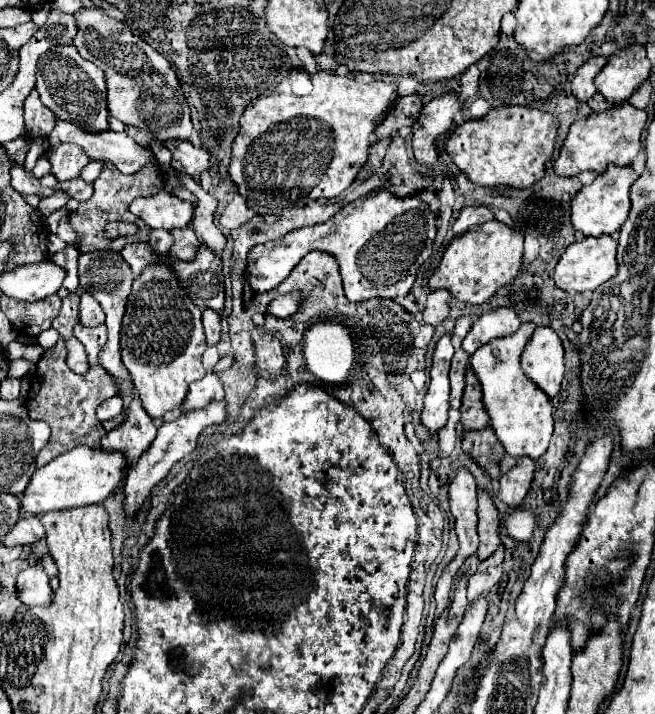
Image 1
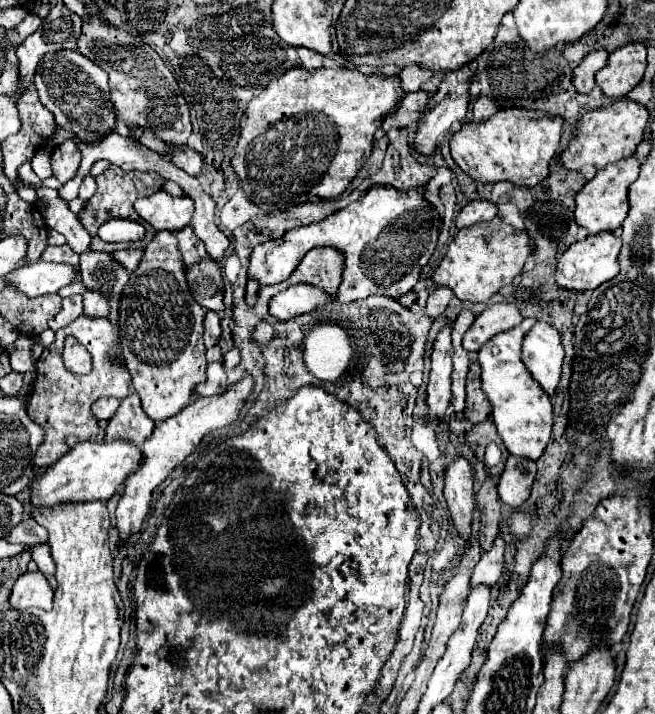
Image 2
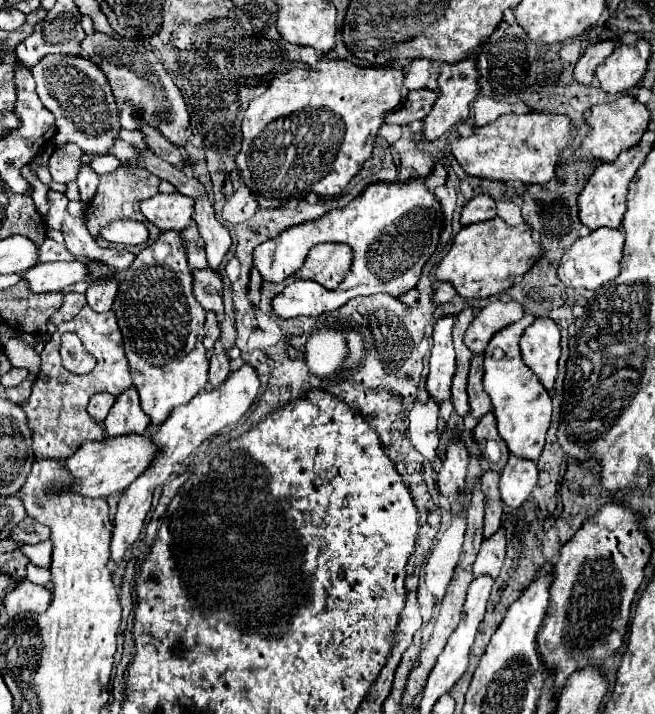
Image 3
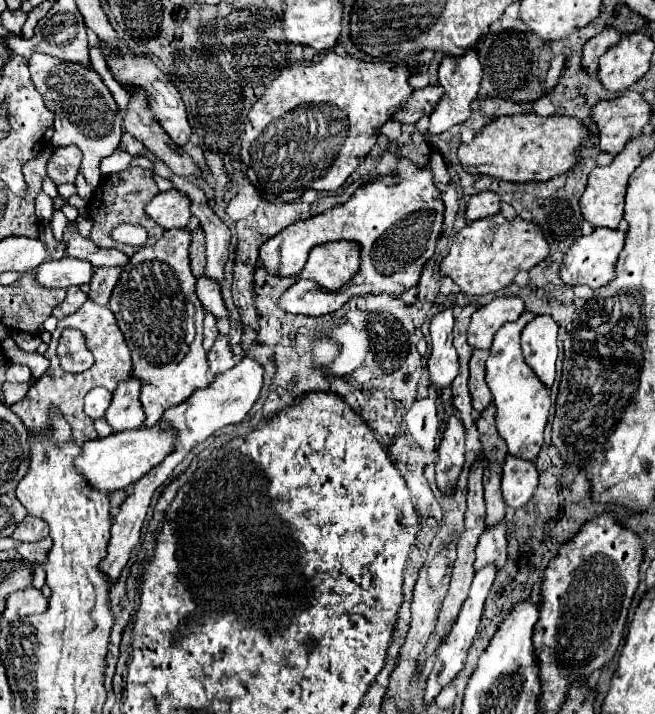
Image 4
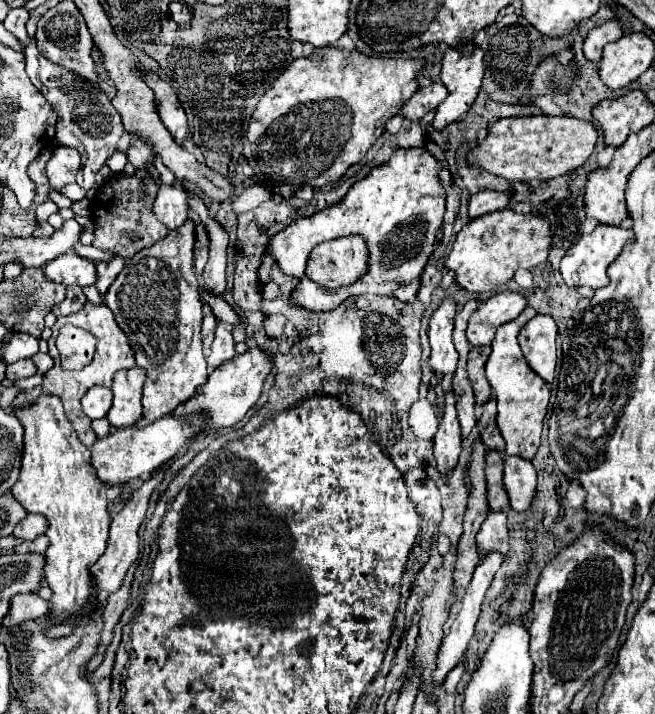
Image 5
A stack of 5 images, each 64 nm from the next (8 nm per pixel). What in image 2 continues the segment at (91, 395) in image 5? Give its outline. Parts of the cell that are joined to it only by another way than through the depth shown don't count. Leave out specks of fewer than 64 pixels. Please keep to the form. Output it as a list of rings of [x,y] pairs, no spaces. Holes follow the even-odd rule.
[[[100,398],[96,400],[96,404],[92,404],[92,414],[98,420],[108,420],[116,412],[118,406],[120,406],[118,398]]]

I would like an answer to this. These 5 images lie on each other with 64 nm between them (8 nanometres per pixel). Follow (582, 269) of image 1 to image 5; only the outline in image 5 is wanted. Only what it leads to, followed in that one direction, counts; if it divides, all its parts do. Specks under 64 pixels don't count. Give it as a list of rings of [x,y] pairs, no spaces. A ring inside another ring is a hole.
[[[600,224],[596,226],[590,234],[584,234],[562,258],[560,262],[560,272],[562,278],[568,286],[590,286],[594,290],[602,288],[608,284],[608,266],[620,256],[624,244],[628,240],[632,240],[634,232],[630,228],[622,228],[622,226],[610,226],[610,224]]]

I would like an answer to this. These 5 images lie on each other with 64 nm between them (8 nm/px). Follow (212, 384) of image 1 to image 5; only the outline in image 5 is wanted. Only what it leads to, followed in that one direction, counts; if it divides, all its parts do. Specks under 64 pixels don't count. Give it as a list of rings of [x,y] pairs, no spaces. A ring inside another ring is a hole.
[[[218,326],[218,328],[216,328],[216,338],[214,338],[214,342],[212,342],[212,354],[208,356],[208,366],[210,366],[210,370],[214,370],[214,368],[218,368],[220,364],[232,360],[232,356],[236,356],[232,332],[226,330],[224,326]]]

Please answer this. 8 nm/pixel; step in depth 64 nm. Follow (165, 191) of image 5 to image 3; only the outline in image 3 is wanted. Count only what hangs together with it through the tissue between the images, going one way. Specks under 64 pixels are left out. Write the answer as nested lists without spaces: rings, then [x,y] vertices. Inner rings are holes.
[[[122,128],[119,132],[119,138],[129,144],[132,144],[135,147],[135,149],[141,154],[145,150],[147,150],[147,146],[144,143],[142,133],[138,130],[129,131]],[[156,194],[142,202],[142,214],[160,230],[184,230],[190,224],[194,200],[184,194]]]

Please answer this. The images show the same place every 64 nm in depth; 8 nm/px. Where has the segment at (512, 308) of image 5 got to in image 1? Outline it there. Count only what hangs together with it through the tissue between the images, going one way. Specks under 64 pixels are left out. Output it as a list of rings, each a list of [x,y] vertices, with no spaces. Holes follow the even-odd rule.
[[[494,308],[486,314],[482,314],[470,328],[470,332],[466,334],[466,338],[462,340],[462,348],[468,354],[474,354],[480,346],[484,346],[486,342],[498,338],[498,336],[508,336],[514,334],[520,326],[520,320],[516,316],[516,312],[512,312],[512,308]]]

